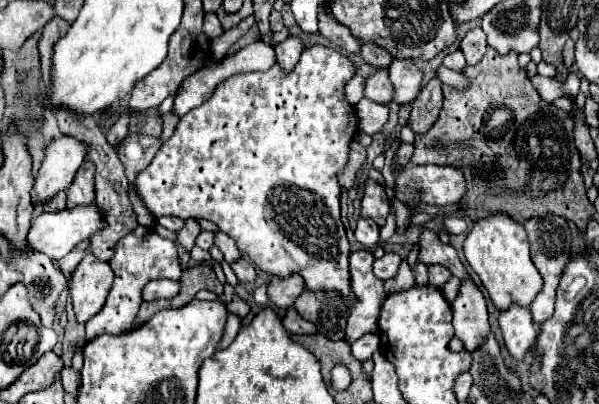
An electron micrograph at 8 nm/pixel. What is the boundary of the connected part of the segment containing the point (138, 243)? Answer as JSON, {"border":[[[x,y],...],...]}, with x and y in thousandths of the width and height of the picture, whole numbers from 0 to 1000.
{"border":[[[230,559],[214,579],[207,594],[197,599],[194,629],[184,644],[184,658],[194,678],[190,703],[184,713],[180,743],[174,762],[144,797],[144,842],[154,842],[167,827],[207,827],[220,812],[220,797],[230,777],[230,757],[237,752],[237,713],[244,698],[260,688],[280,688],[280,693],[301,693],[304,683],[304,653],[297,644],[294,604],[267,589],[257,569],[244,559]]]}

